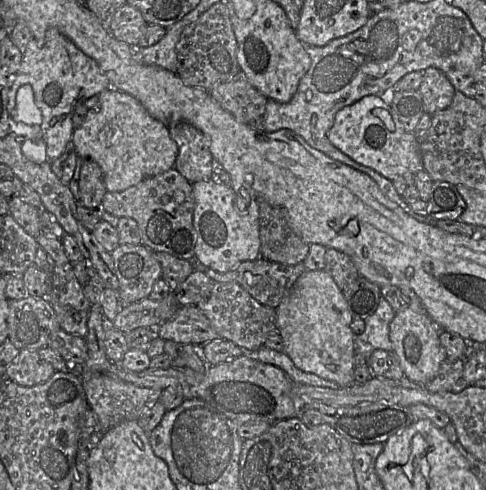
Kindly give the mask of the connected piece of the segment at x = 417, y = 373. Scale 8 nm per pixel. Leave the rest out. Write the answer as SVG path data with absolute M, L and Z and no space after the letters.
M411 307L396 312L389 326L393 351L399 358L404 377L425 386L439 371L447 354L440 342L440 328L427 313L419 313Z

